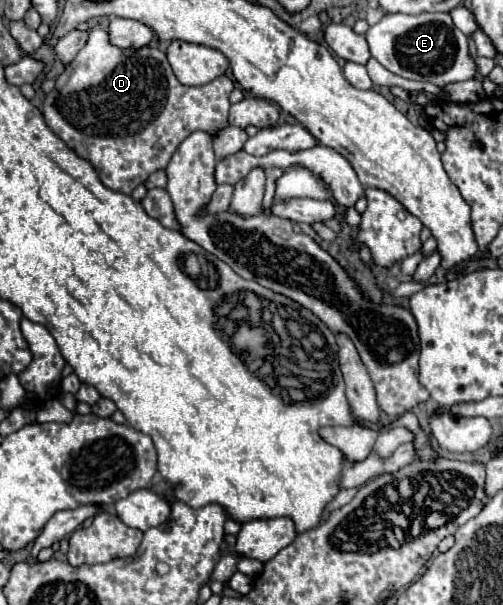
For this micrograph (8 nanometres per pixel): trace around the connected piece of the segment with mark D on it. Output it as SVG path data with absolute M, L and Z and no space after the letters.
M93 25L87 45L77 53L73 63L65 65L65 71L57 77L55 89L43 99L43 117L49 129L65 141L77 155L85 157L99 171L99 179L105 187L131 195L151 173L167 167L171 155L179 143L193 131L207 131L215 135L225 129L229 117L229 95L233 83L221 75L201 87L187 87L177 81L163 51L157 47L119 49L109 43L103 25Z

